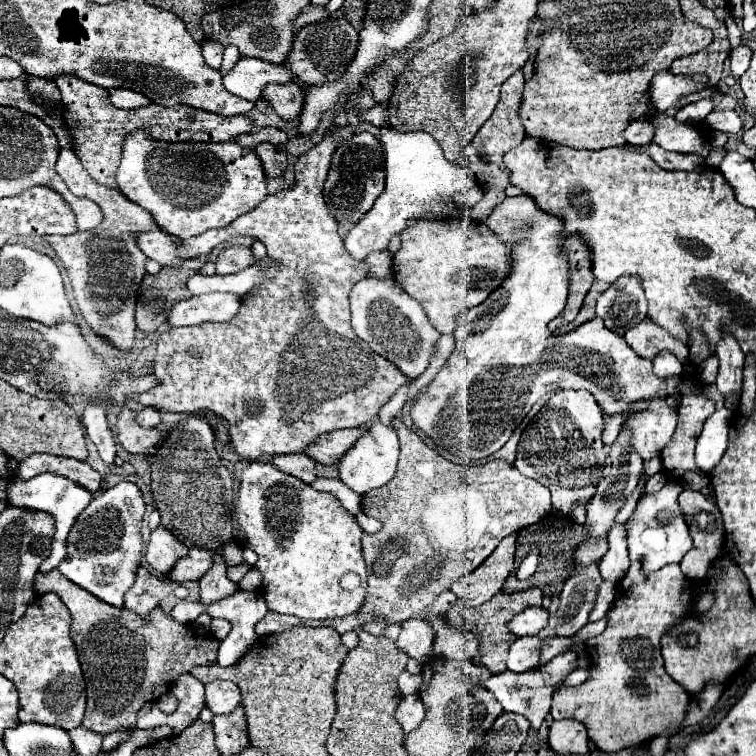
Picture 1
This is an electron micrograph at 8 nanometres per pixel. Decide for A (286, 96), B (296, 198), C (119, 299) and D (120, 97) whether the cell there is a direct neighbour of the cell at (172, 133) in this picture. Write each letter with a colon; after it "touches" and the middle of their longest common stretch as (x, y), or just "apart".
A: apart
B: apart
C: touches (90, 174)
D: touches (123, 108)

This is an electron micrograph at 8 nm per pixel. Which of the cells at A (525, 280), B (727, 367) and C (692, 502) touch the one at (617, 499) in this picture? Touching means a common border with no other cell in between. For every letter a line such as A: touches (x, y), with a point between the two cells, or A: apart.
A: touches (632, 444)
B: apart
C: apart

